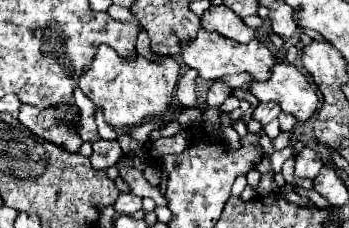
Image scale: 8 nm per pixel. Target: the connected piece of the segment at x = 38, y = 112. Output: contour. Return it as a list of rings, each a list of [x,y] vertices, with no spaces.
[[[22,104],[18,120],[26,128],[30,128],[36,136],[42,136],[44,140],[70,148],[72,152],[78,152],[82,144],[78,128],[74,126],[78,114],[80,114],[78,106],[70,106],[70,104],[56,104],[48,108]]]

